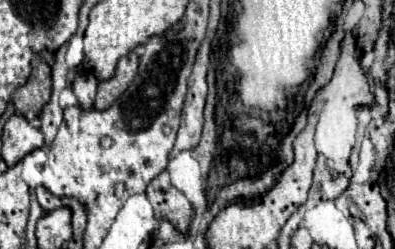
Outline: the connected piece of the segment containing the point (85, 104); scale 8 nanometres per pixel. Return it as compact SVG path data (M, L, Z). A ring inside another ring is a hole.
M77 72L77 78L73 80L73 94L77 96L77 104L81 110L91 110L93 100L97 92L97 80L91 72Z

